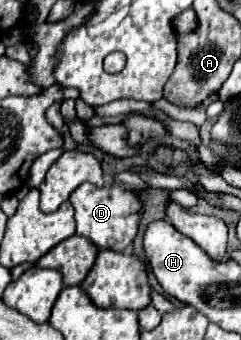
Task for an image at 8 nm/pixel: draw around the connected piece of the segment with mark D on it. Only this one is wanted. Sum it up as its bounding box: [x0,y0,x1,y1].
[69,184,139,252]

